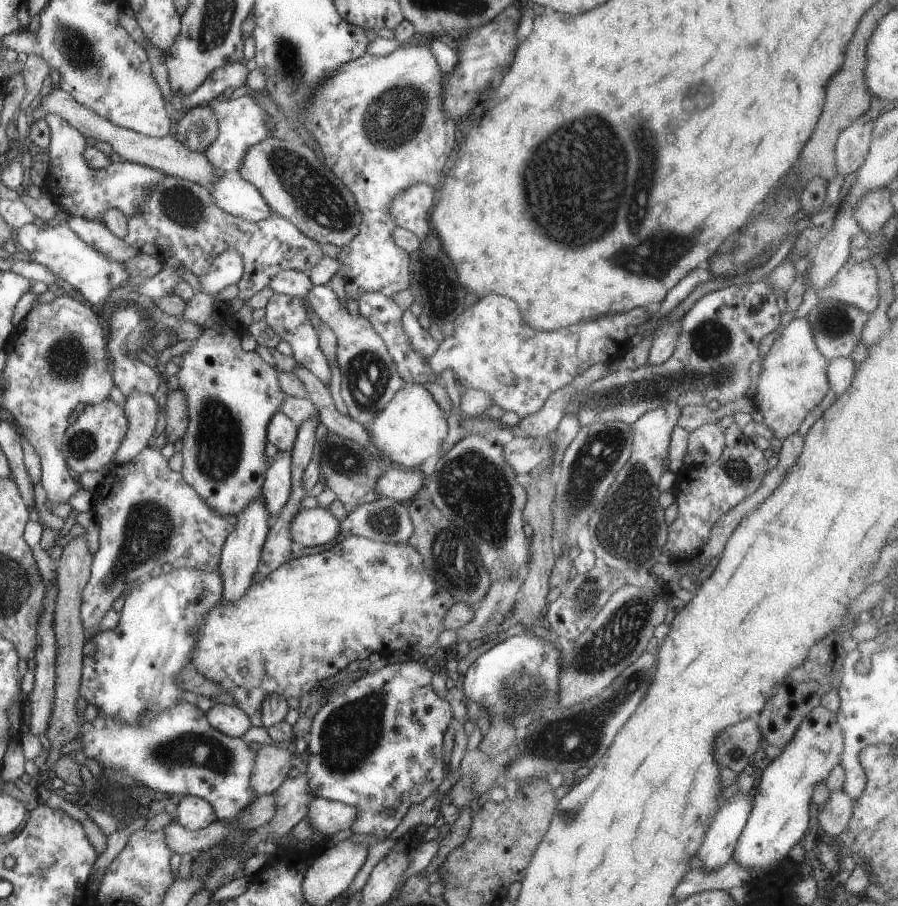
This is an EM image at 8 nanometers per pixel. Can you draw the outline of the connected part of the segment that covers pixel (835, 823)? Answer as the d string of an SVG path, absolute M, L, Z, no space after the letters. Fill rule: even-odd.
M842 790L830 792L823 808L818 808L818 824L829 836L837 838L847 826L853 801Z

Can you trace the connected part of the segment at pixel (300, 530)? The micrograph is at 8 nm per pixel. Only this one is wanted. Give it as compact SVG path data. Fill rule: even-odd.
M318 506L297 511L288 531L292 542L302 547L325 546L340 532L340 522L326 508Z

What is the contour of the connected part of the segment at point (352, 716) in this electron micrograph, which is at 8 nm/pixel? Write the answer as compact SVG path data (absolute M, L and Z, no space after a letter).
M411 658L409 661L394 663L391 666L386 664L374 673L367 673L359 679L352 681L343 692L339 691L327 699L311 720L310 730L308 731L309 742L306 742L306 749L309 755L305 772L308 774L309 790L315 797L323 797L324 799L353 805L357 809L358 817L349 829L356 832L356 834L373 834L379 838L387 837L395 826L399 824L401 818L407 812L407 808L411 804L422 802L427 796L433 794L437 786L445 778L443 762L441 760L441 740L445 730L450 726L449 720L452 719L452 713L449 703L442 696L438 696L430 684L430 678L433 674L433 671L429 669L430 663L429 660L414 661Z

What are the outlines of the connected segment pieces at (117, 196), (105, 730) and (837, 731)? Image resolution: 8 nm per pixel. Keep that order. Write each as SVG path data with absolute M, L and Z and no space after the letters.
M46 114L44 121L50 130L50 141L46 146L49 168L44 186L57 206L67 215L98 223L103 223L103 215L109 209L117 209L126 217L142 211L152 187L164 177L162 172L127 161L112 163L99 170L91 168L82 155L87 148L86 138L59 115Z
M183 702L157 713L137 725L123 723L116 717L95 717L92 722L83 722L80 726L84 742L83 753L86 758L92 758L103 768L109 765L114 769L121 769L141 784L151 788L154 792L163 792L168 796L172 794L193 795L206 800L213 808L217 820L230 821L241 811L244 811L254 798L250 785L250 776L256 757L256 752L241 737L228 737L216 731L205 718L205 713Z
M817 705L801 719L797 725L791 740L781 749L781 752L762 771L757 784L756 794L751 798L753 806L750 808L745 826L741 829L741 834L737 837L731 860L741 865L753 868L771 868L772 865L784 862L787 851L792 844L801 840L803 832L807 830L809 822L809 803L811 802L811 792L819 782L825 782L829 771L840 762L843 739L840 726L836 721L836 714L828 709Z

